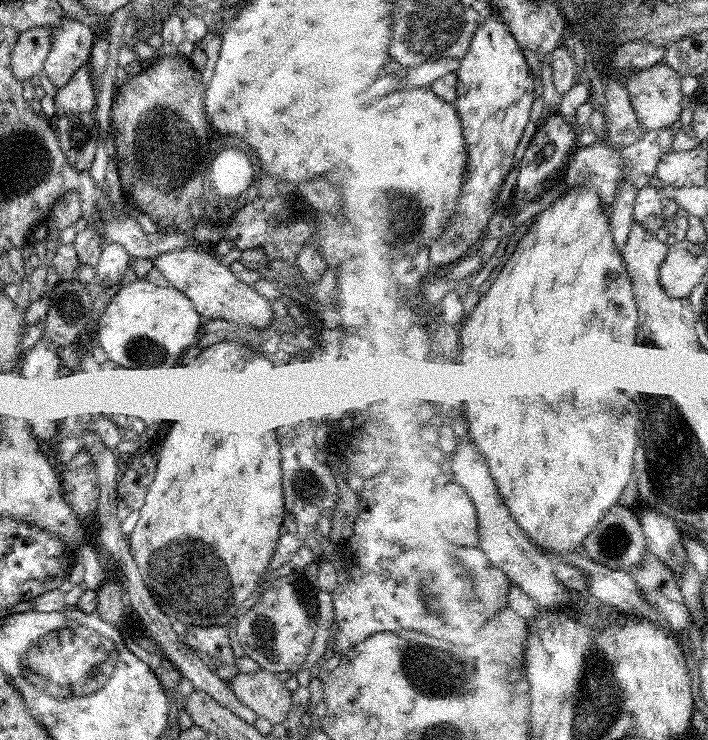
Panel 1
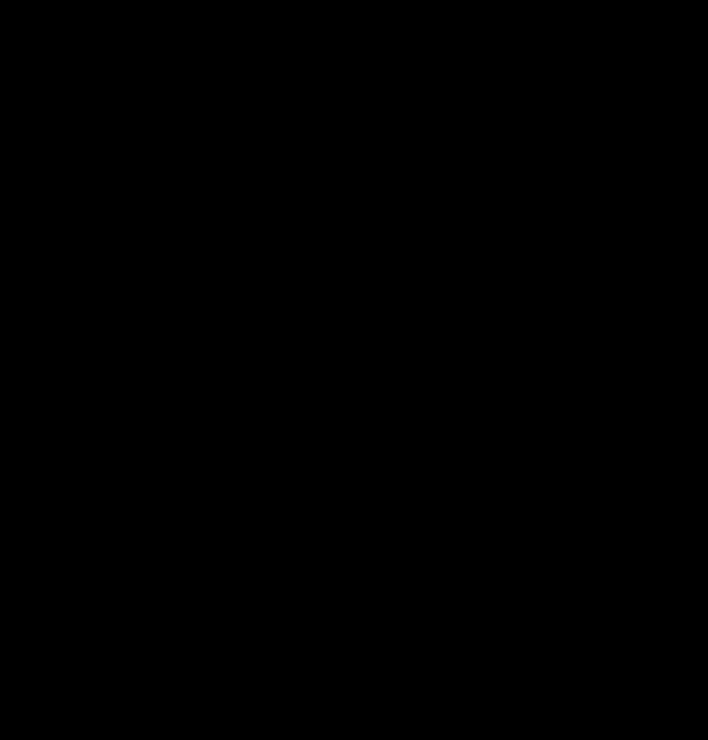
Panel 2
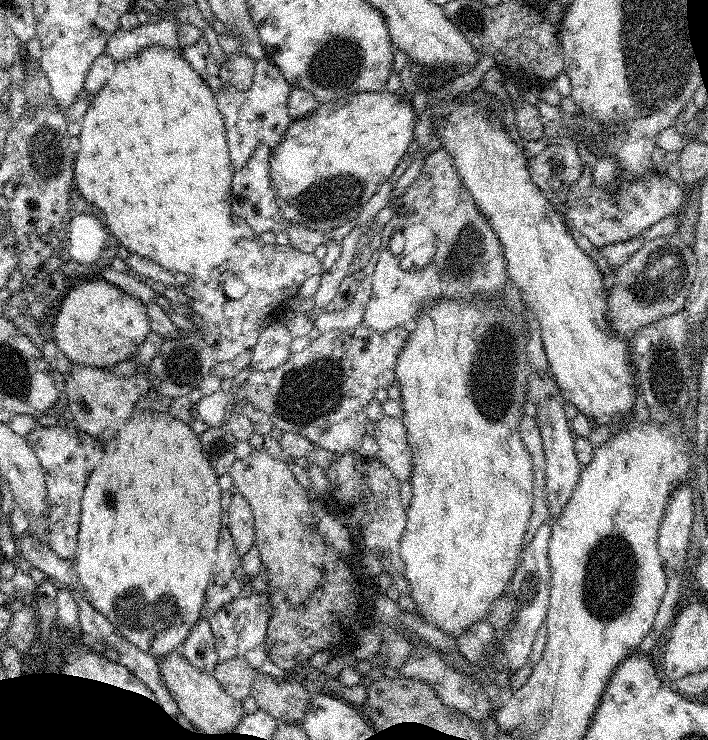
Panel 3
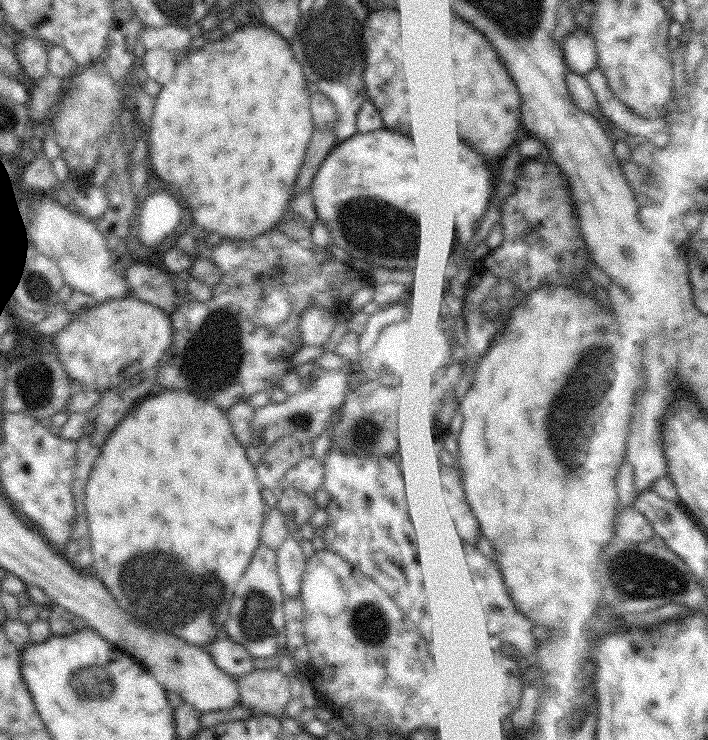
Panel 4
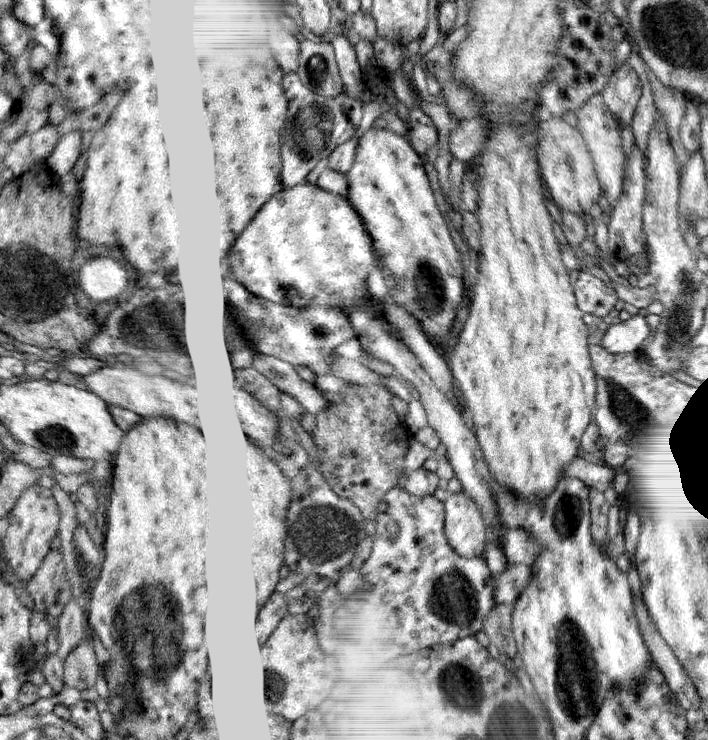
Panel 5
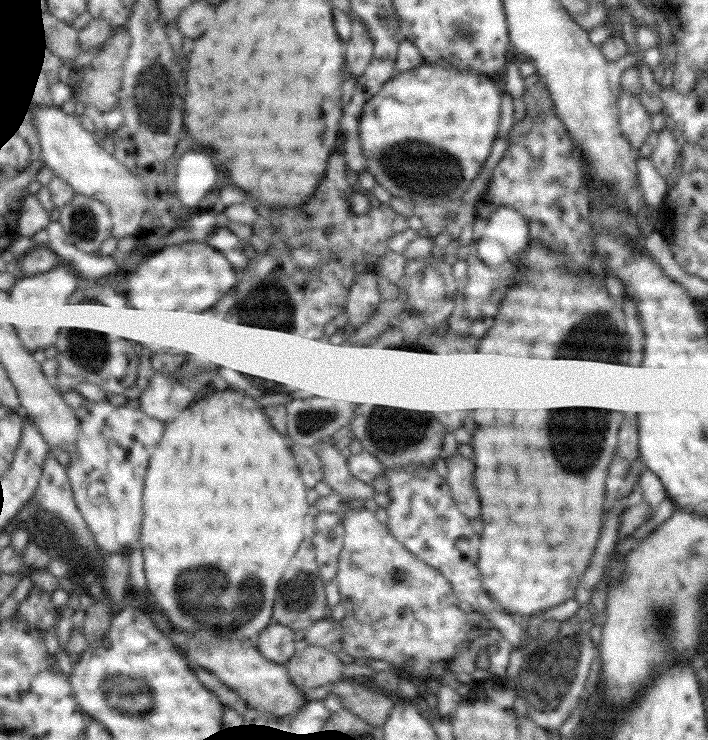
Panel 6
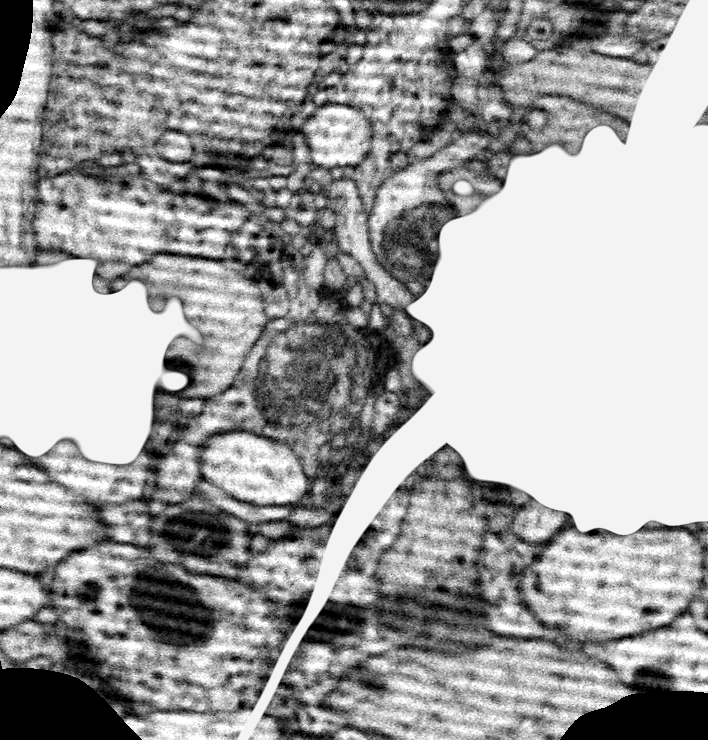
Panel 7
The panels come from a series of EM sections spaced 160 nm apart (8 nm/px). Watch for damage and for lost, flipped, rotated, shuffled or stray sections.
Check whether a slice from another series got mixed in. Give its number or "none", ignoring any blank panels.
7

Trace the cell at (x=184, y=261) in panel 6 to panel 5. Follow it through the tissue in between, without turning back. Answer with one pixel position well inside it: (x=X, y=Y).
(x=53, y=416)

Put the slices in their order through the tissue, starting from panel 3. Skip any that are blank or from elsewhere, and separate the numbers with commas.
3, 6, 4, 1, 5

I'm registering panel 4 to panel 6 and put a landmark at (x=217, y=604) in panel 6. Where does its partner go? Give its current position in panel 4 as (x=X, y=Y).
(x=181, y=624)

